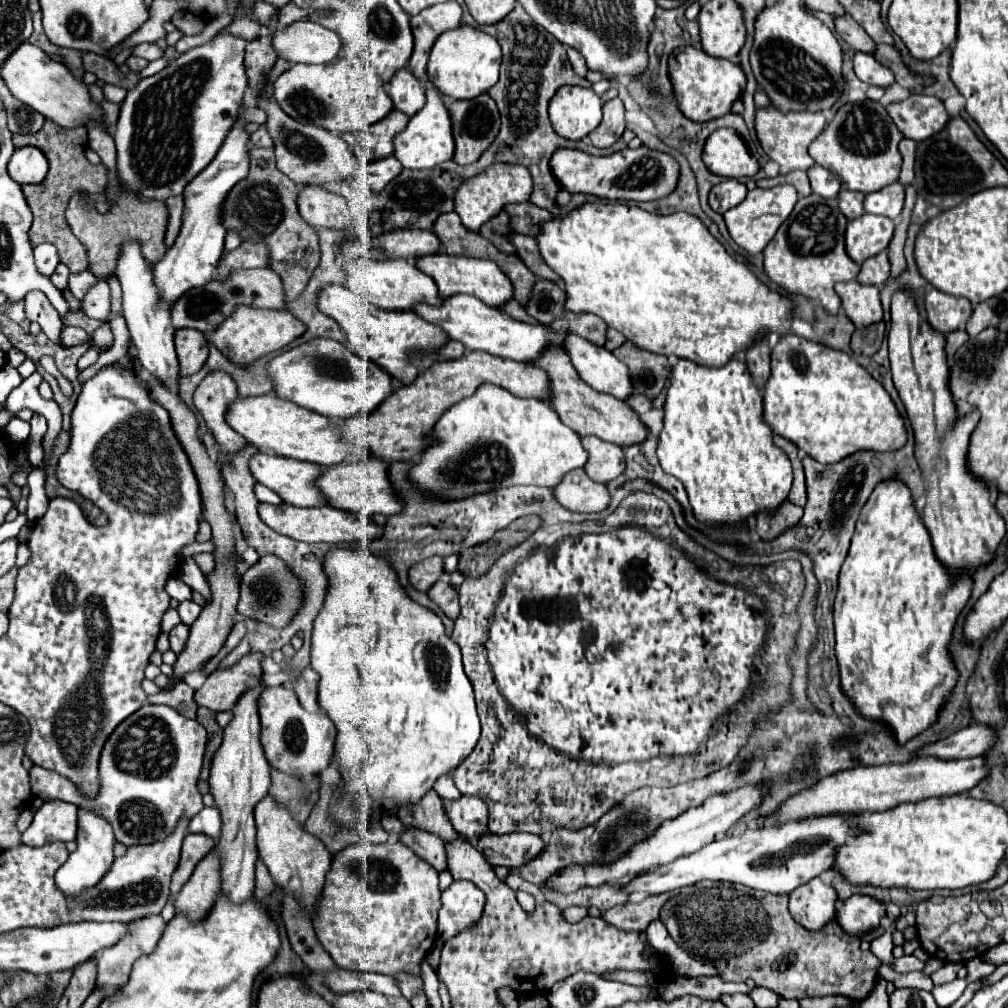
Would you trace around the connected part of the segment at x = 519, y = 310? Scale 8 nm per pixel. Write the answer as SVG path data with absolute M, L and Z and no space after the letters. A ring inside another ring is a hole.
M510 301L510 303L506 303L504 307L500 307L504 313L510 313L514 319L522 319L522 321L530 321L530 323L538 323L538 321L534 321L528 313L526 313L526 309L522 307L522 305L518 305L516 301Z

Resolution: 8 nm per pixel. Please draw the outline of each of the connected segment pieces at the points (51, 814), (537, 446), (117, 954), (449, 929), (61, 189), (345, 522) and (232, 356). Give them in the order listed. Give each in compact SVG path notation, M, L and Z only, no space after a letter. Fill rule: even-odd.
M46 801L36 813L32 825L22 833L22 843L40 847L54 841L74 841L78 829L78 807L64 801Z
M482 385L478 391L458 405L452 405L434 427L434 443L422 453L420 463L410 471L410 481L436 497L468 497L498 487L538 485L556 487L572 469L584 467L588 453L580 437L566 427L558 413L538 399L522 399L496 385Z
M146 917L144 921L132 921L128 925L134 927L134 933L130 933L126 941L120 941L118 945L114 945L114 949L104 949L102 953L98 953L96 987L124 985L136 959L154 951L154 947L158 945L164 921L162 917Z
M454 881L442 893L442 909L438 917L440 939L450 939L464 929L474 927L484 911L486 897L470 881Z
M46 119L44 127L38 133L14 135L14 145L16 147L24 147L24 145L40 147L40 151L46 155L46 159L50 163L50 171L42 183L22 185L25 199L34 213L34 223L30 227L32 247L36 247L40 243L52 243L58 249L60 263L64 263L72 273L86 271L86 267L88 267L86 249L82 249L82 243L74 237L74 233L70 233L70 227L66 225L66 219L64 219L64 211L66 211L70 197L76 191L92 193L92 201L96 201L98 197L104 195L104 189L106 189L106 169L102 165L92 165L86 159L88 131L86 129L62 129Z
M260 503L258 509L262 521L278 531L280 535L292 537L296 541L306 541L306 543L352 543L352 541L372 541L382 537L382 529L372 523L368 517L358 517L356 513L348 513L342 509L334 509L330 505L326 507L318 507L318 509L302 509L302 507L294 507L288 503L282 505L268 505L268 503Z
M236 309L212 335L212 343L218 351L236 367L246 367L258 357L264 357L272 351L286 347L290 341L300 337L306 331L306 325L296 319L290 311L268 311L268 309Z

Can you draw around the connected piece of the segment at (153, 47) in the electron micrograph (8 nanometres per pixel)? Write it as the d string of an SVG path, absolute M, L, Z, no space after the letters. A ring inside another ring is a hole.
M142 43L134 49L134 55L138 57L144 57L148 61L154 61L154 59L160 59L164 55L164 51L156 45L156 43Z

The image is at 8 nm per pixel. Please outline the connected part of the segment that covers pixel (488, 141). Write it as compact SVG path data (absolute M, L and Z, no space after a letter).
M488 93L474 101L450 101L448 111L452 117L458 165L470 165L494 143L500 131L500 113Z

